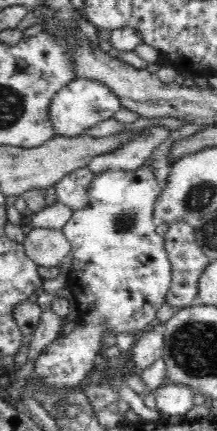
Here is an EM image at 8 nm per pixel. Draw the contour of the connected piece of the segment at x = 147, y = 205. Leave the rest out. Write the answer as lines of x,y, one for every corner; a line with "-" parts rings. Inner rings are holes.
142,165
131,171
117,170
96,174
88,189
88,203
63,225
63,232
71,243
72,266
68,275
67,294
78,305
76,329
68,335
61,335
47,345
35,361
34,376
38,382
26,382
24,392
34,401
44,386
48,388
74,389
87,381
93,371
98,353
103,353
102,338
106,332
140,333
152,321
156,321
158,309
164,305
171,286
172,266
164,249
164,238
155,230
157,222
153,217
153,205
159,198
160,188
153,169

